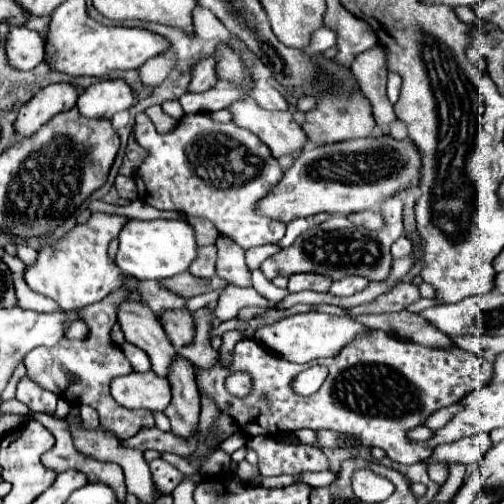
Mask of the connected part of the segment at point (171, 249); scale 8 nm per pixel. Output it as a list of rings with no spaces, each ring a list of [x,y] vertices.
[[[129,220],[119,232],[115,264],[137,280],[163,280],[185,272],[197,256],[193,228],[183,220]]]

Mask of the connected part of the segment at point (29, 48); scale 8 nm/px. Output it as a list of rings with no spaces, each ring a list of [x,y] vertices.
[[[15,26],[7,34],[5,54],[7,64],[15,70],[33,70],[37,64],[43,62],[45,56],[45,40],[25,26]]]

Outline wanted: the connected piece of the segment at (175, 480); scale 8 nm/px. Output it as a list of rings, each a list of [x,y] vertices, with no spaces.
[[[163,458],[153,460],[149,466],[151,466],[151,476],[155,482],[157,494],[171,494],[179,482],[183,482],[183,478],[185,478],[183,472],[179,472],[175,466],[165,462]]]

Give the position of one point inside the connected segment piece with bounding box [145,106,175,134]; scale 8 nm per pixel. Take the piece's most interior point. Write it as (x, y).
(163, 123)

